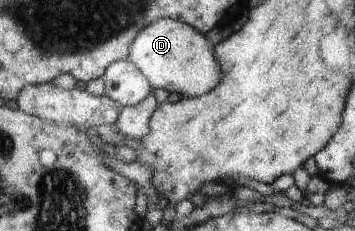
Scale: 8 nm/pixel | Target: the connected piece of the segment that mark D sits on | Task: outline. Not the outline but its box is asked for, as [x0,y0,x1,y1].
[128,19,221,97]

